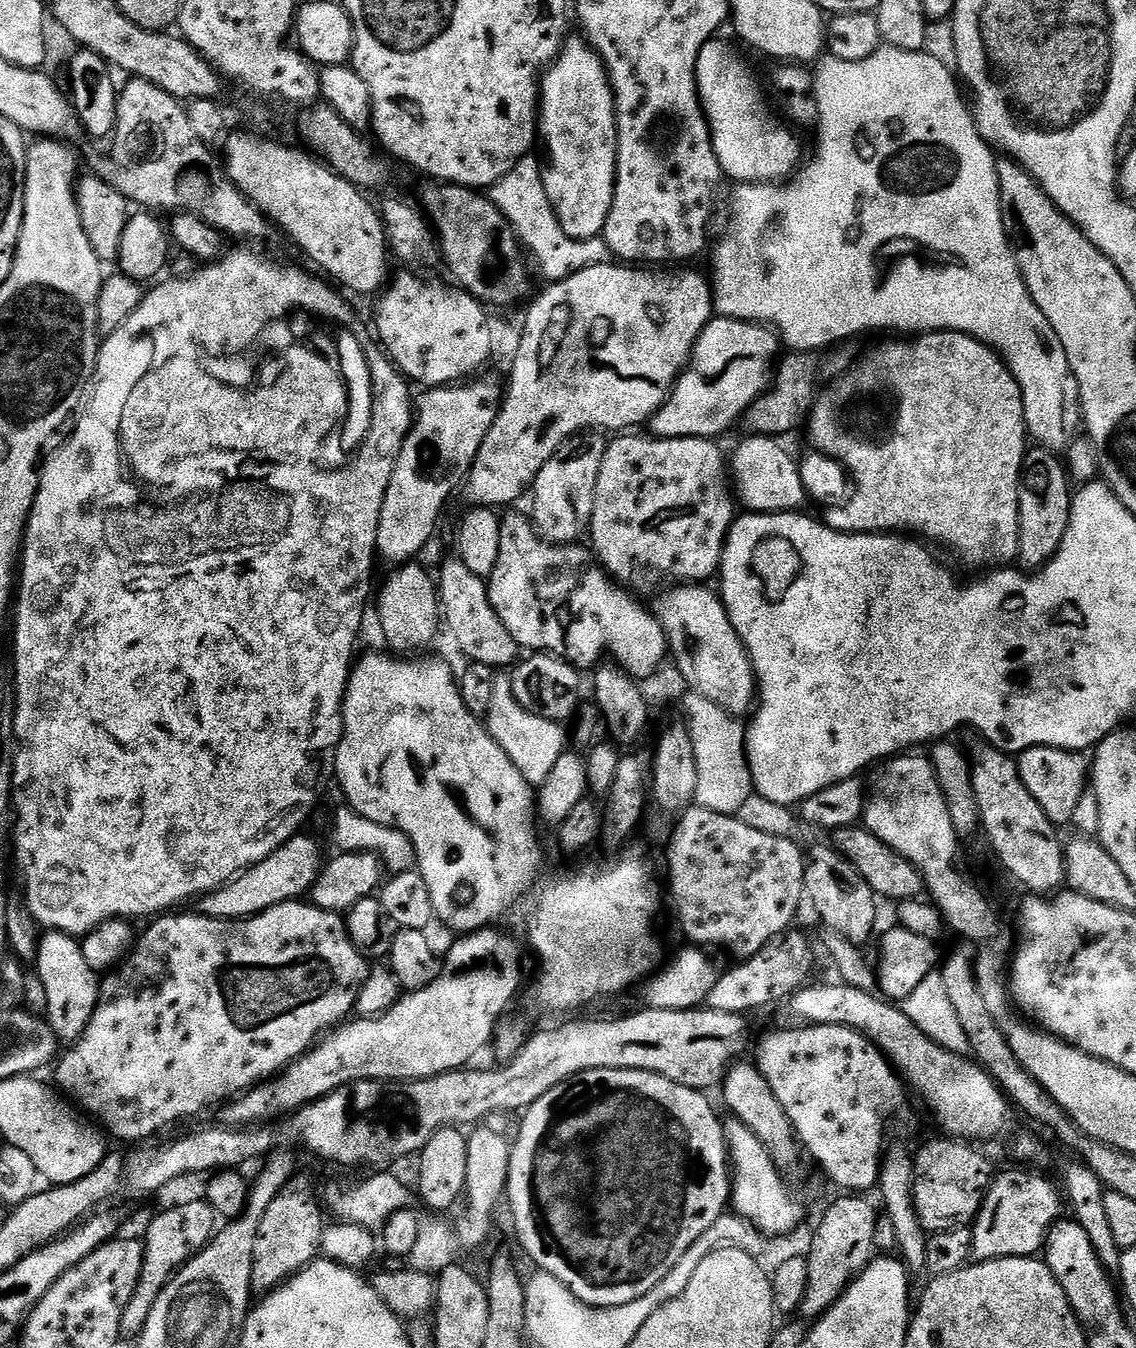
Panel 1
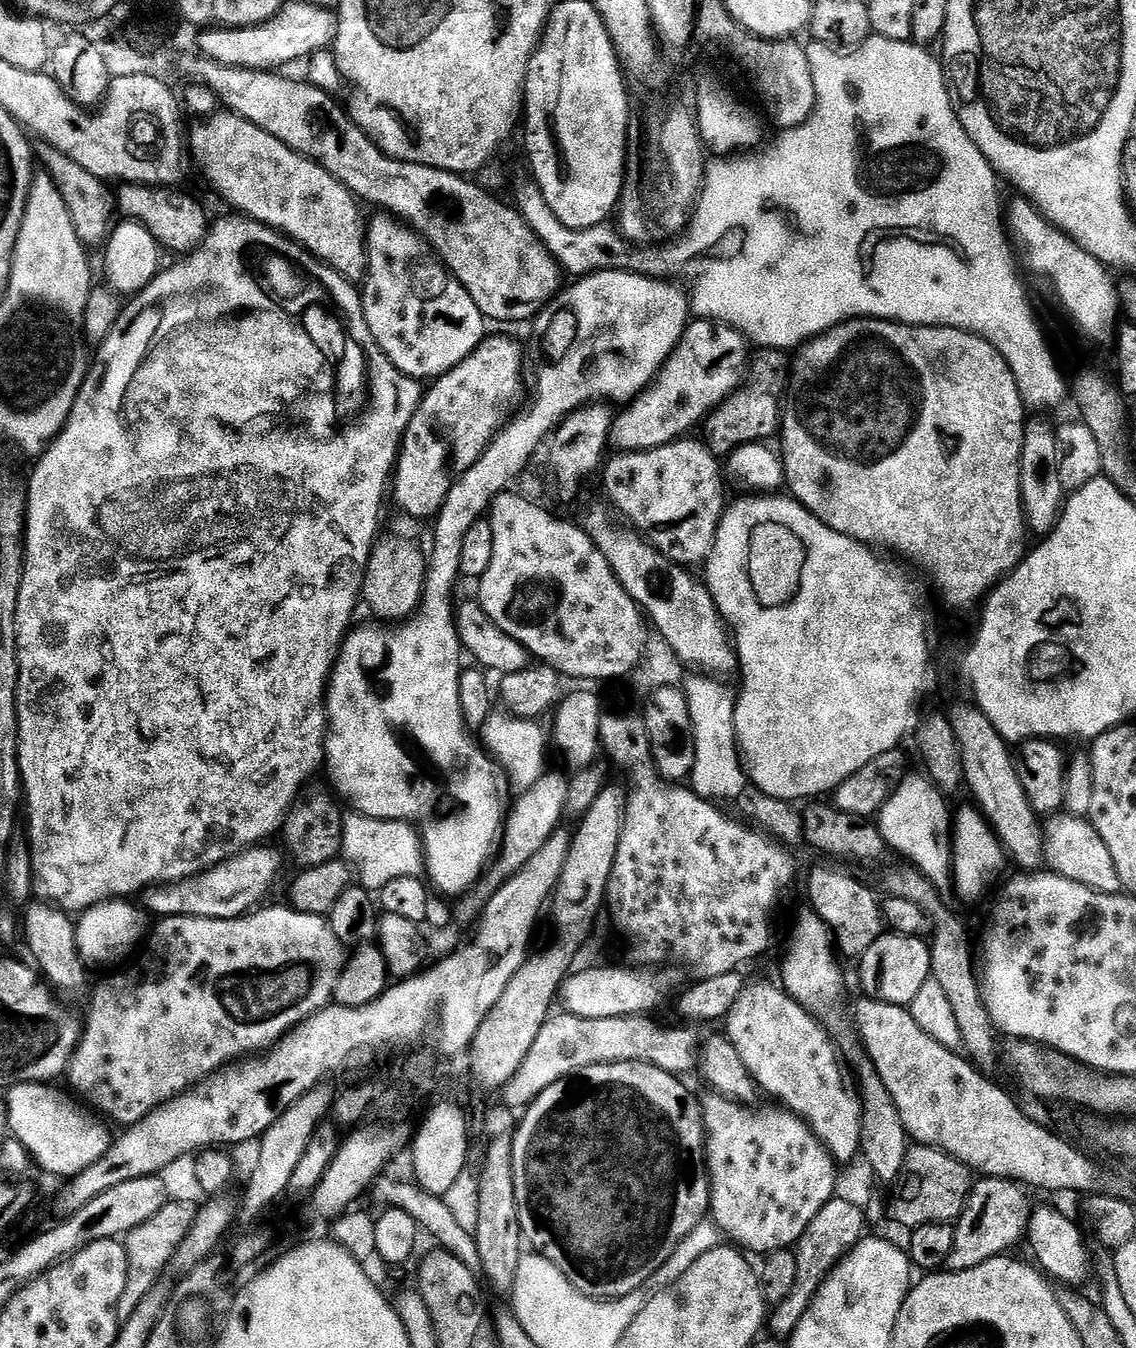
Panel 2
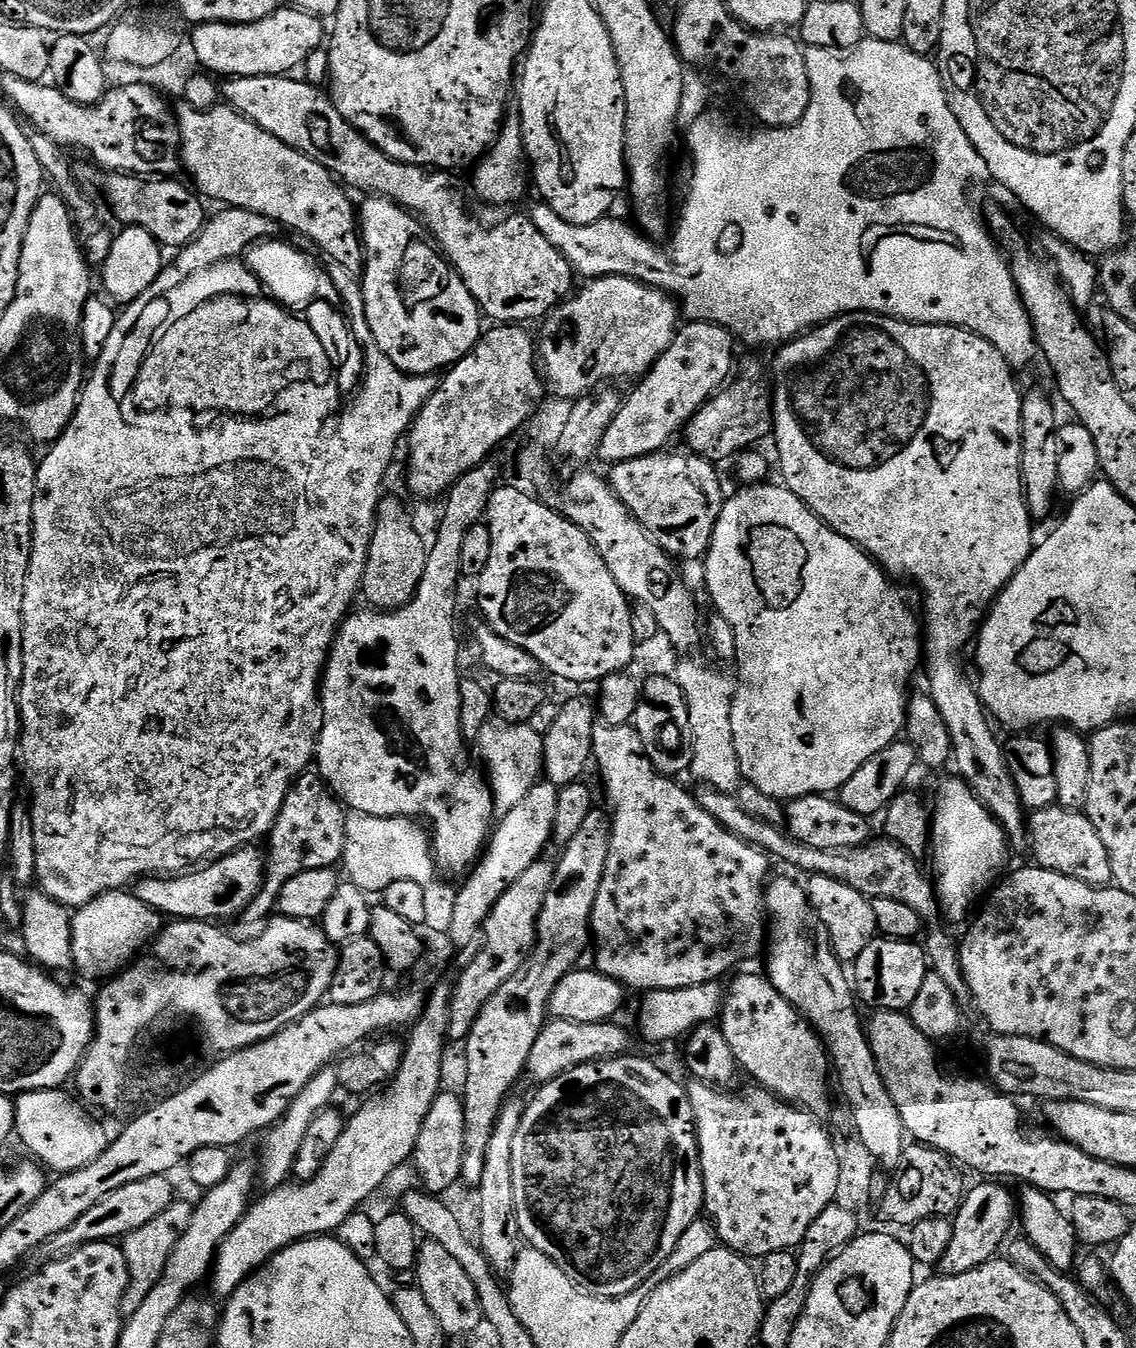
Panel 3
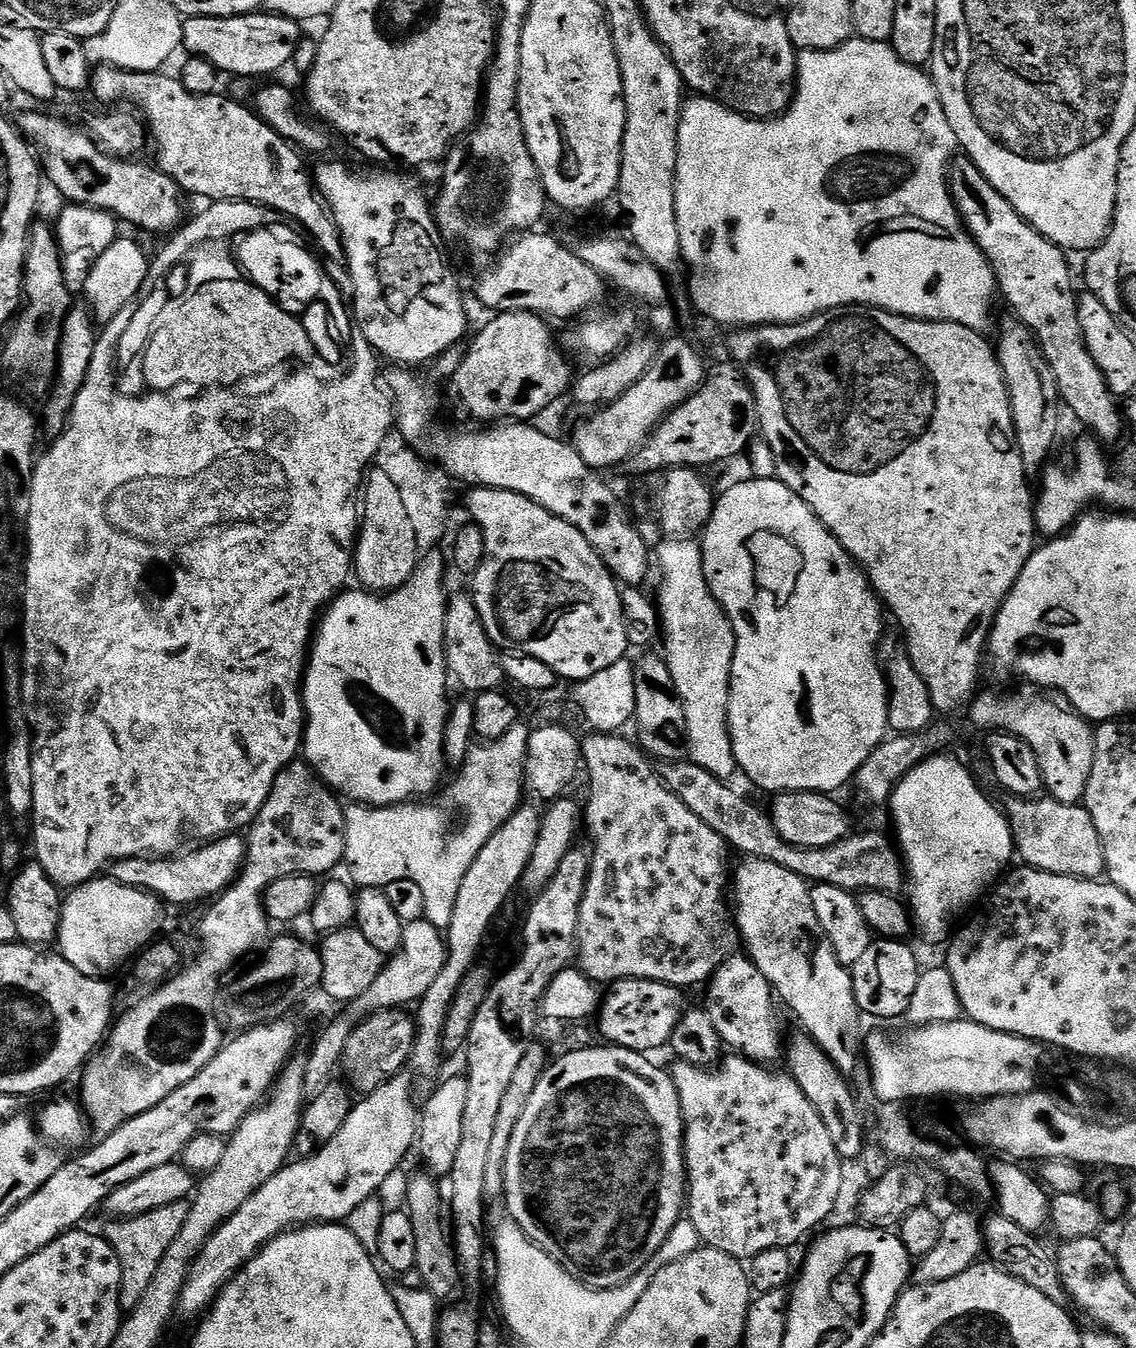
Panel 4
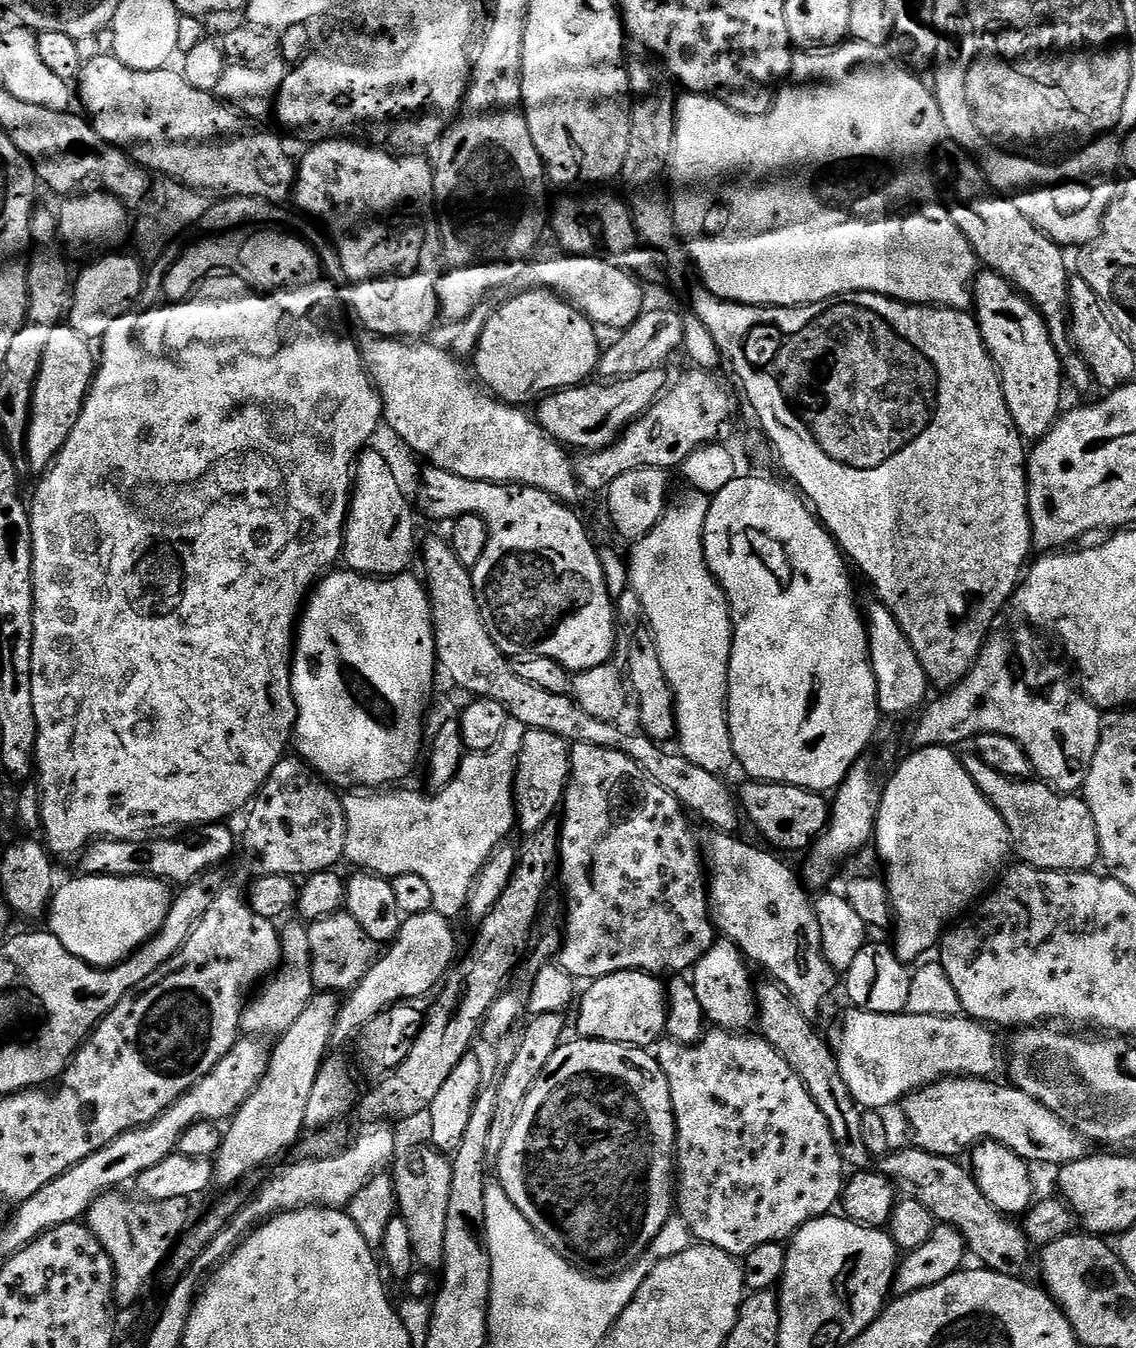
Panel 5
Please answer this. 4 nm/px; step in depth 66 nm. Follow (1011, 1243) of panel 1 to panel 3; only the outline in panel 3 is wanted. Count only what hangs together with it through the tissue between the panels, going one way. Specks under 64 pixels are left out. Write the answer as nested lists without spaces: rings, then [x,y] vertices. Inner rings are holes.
[[[980,1182],[977,1188],[967,1189],[964,1201],[960,1203],[960,1209],[954,1214],[952,1220],[952,1233],[950,1234],[950,1246],[946,1254],[942,1254],[938,1268],[943,1275],[957,1276],[966,1274],[966,1270],[974,1270],[982,1266],[986,1261],[993,1259],[996,1252],[1005,1247],[1009,1239],[1008,1231],[1018,1220],[1018,1200],[1003,1188],[1000,1182]]]

